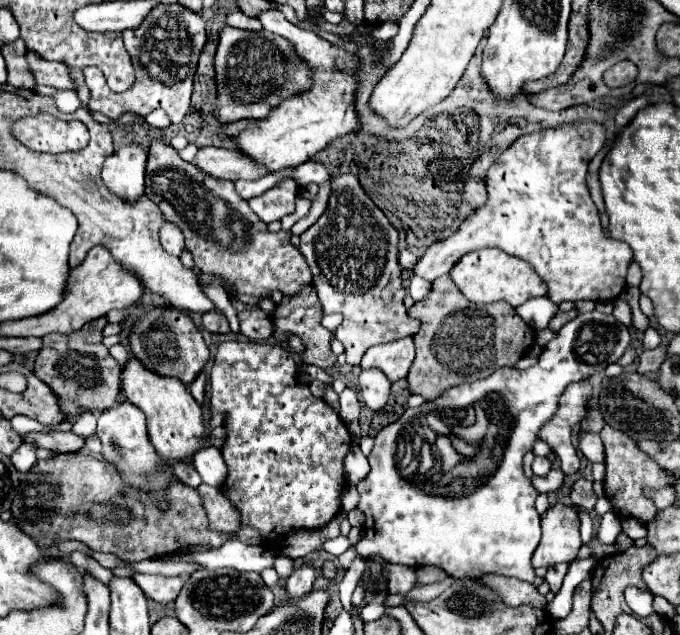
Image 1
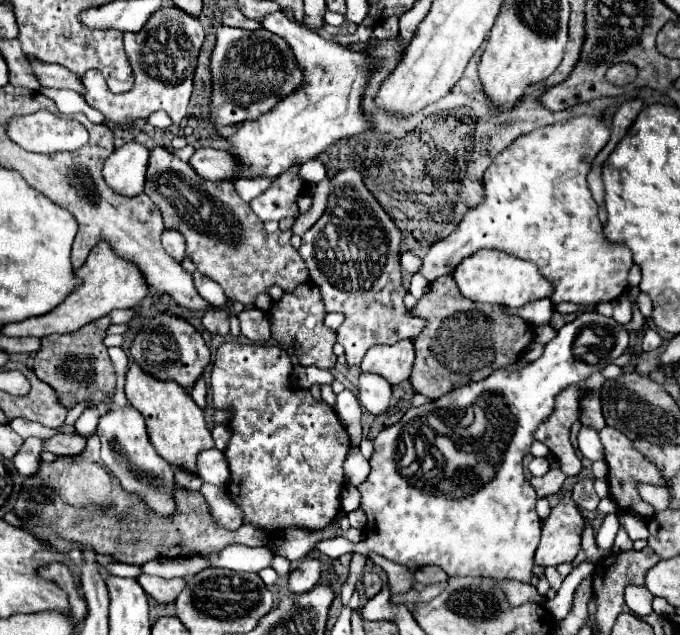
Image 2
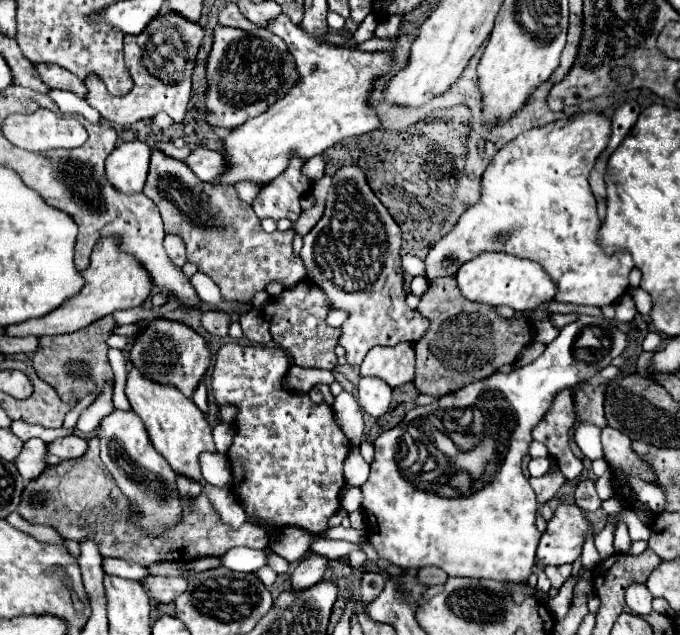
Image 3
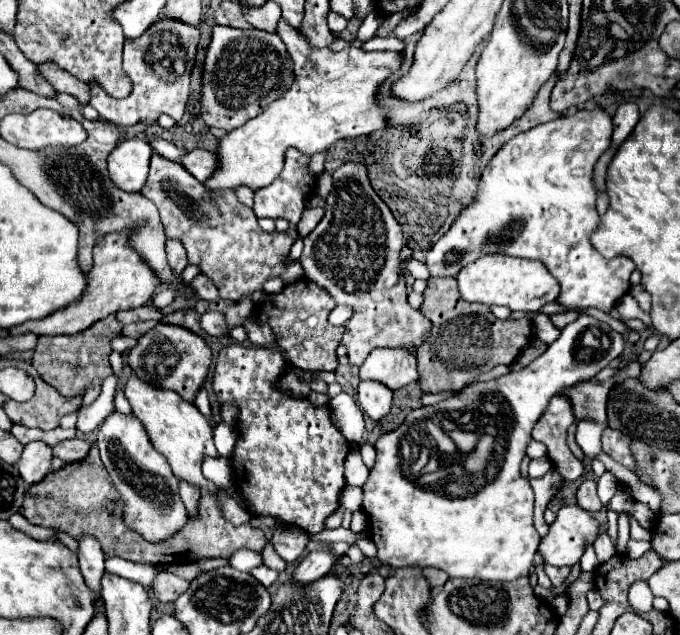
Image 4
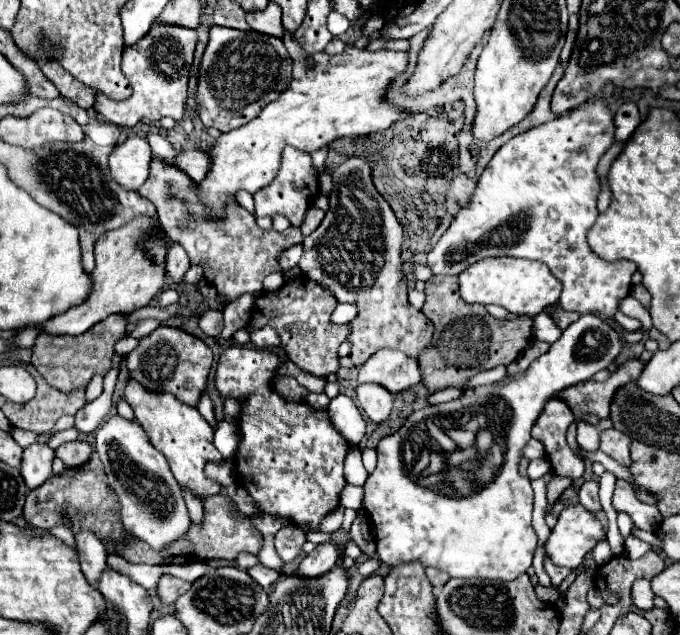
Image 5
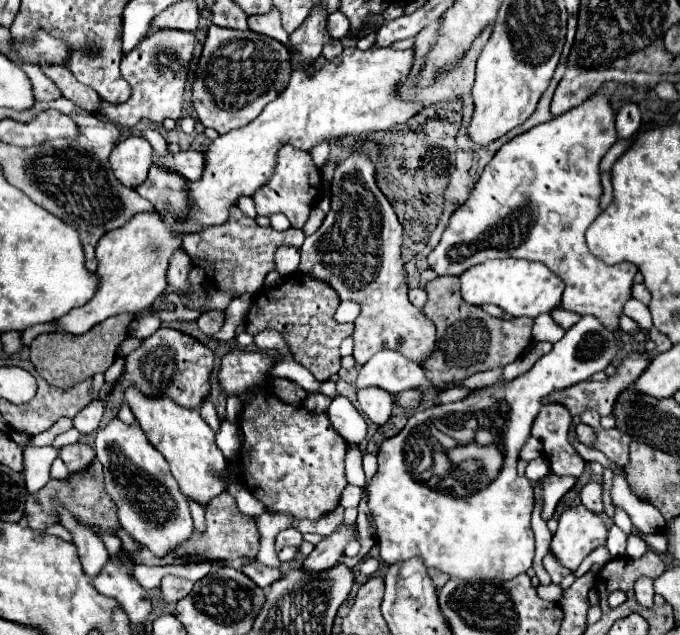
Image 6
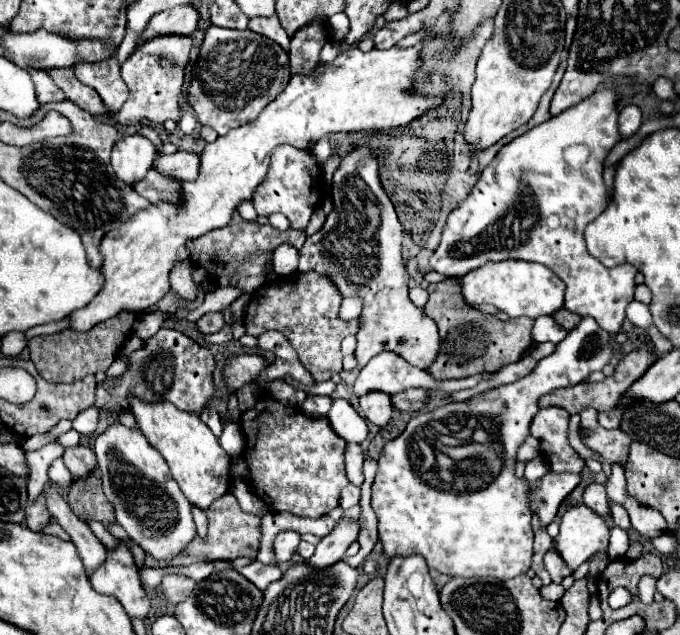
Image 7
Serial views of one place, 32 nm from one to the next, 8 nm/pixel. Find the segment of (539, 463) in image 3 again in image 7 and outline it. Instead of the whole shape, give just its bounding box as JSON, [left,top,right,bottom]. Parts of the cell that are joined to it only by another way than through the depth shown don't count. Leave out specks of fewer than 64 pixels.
[526,456,548,482]

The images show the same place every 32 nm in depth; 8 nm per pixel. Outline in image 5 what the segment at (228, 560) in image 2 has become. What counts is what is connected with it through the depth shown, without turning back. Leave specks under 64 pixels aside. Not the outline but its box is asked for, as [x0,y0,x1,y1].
[234,552,260,570]

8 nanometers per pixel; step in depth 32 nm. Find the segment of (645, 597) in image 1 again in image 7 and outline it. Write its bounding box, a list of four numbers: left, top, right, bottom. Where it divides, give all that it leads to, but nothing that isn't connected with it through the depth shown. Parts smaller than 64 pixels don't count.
[638,576,656,604]

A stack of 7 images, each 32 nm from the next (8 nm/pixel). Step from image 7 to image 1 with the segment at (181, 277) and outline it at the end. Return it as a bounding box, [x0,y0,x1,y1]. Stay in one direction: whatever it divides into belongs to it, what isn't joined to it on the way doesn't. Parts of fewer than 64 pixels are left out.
[160,222,184,256]

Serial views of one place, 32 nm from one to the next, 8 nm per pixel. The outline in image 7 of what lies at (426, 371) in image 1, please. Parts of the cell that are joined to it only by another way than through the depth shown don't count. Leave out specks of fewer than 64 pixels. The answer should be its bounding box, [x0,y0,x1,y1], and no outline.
[424,278,534,380]

